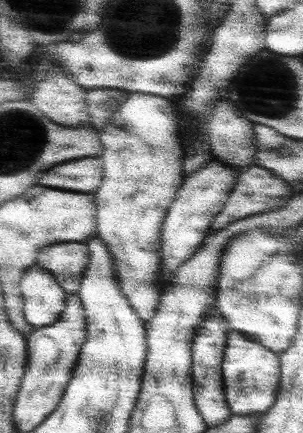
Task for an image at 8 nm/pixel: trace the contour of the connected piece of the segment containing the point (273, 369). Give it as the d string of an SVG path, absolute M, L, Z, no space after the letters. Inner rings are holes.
M233 332L228 341L225 357L222 362L222 376L226 383L226 400L235 415L269 410L277 400L281 388L280 354L262 346L254 340L247 340L243 334ZM231 344L231 346L229 346Z

